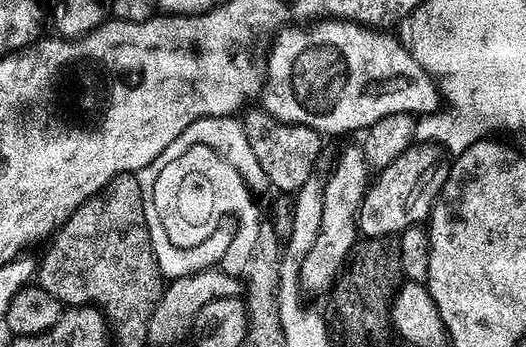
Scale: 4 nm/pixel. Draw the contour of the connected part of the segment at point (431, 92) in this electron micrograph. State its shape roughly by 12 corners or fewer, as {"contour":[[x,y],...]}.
{"contour":[[385,30],[317,32],[349,61],[333,116],[309,116],[285,76],[262,109],[337,136],[387,114],[433,114],[436,80]]}

